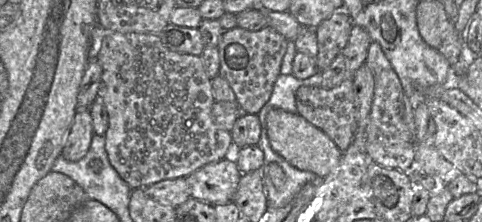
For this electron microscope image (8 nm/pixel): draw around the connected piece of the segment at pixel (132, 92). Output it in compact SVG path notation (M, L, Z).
M107 32L98 53L97 61L103 70L100 101L105 105L109 114L109 128L105 134L106 151L113 168L133 190L146 189L164 180L188 178L203 167L226 159L233 140L231 132L218 128L214 121L213 105L215 104L215 99L212 79L206 73L201 56L171 51L162 43L159 34Z

